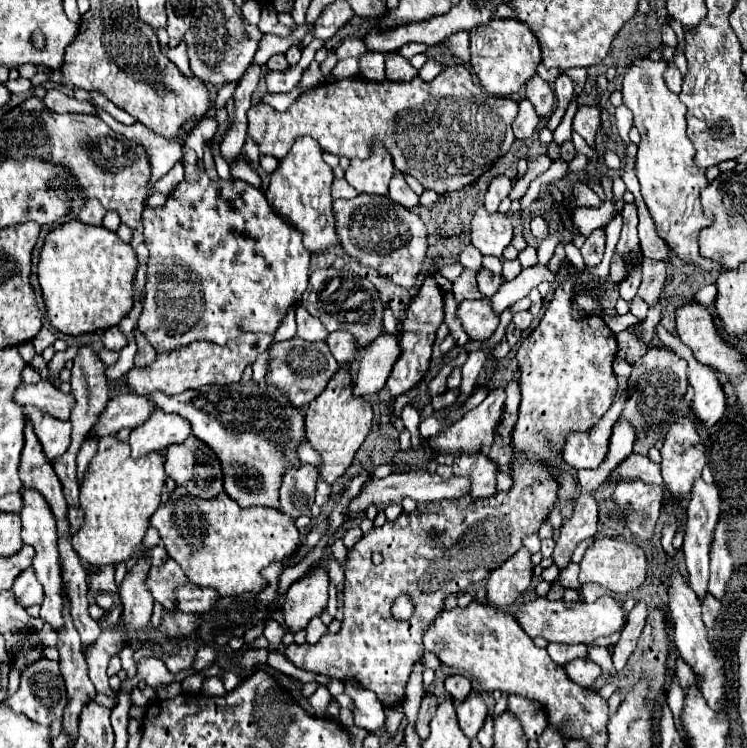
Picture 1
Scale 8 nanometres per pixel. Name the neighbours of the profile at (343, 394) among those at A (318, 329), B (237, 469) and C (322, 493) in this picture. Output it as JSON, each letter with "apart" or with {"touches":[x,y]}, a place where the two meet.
{"A":"apart","B":{"touches":[304,425]},"C":{"touches":[325,481]}}

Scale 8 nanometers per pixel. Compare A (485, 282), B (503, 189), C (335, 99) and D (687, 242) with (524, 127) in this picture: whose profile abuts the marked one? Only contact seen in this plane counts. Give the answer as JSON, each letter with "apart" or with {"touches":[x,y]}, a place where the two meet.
{"A":"apart","B":"apart","C":{"touches":[513,121]},"D":"apart"}

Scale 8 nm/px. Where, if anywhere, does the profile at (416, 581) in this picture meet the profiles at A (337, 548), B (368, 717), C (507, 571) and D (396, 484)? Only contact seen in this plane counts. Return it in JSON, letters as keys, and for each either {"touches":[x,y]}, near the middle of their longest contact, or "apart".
{"A":{"touches":[345,558]},"B":{"touches":[375,694]},"C":{"touches":[502,564]},"D":{"touches":[443,499]}}

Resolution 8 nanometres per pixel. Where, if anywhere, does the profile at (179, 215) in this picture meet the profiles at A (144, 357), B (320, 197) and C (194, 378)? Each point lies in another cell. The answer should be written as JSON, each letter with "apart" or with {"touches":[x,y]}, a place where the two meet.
{"A":{"touches":[147,339]},"B":{"touches":[287,222]},"C":{"touches":[215,342]}}

